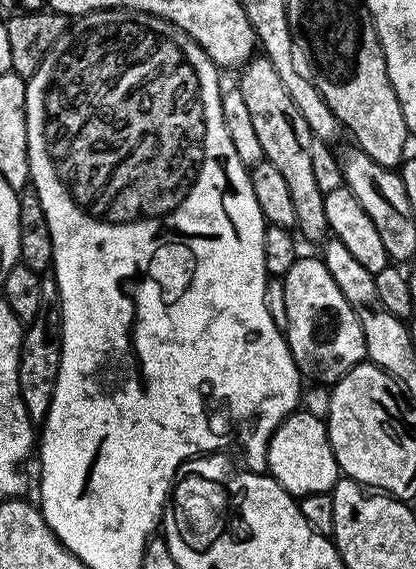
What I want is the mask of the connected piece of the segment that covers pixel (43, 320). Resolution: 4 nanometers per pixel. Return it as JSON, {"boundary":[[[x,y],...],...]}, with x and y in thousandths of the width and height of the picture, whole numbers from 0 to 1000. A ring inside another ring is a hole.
{"boundary":[[[113,475],[99,480],[99,487],[101,543],[60,578],[43,638],[48,699],[58,707],[58,721],[67,721],[82,742],[108,738],[115,717],[125,714],[125,692],[135,692],[135,664],[149,627],[149,543],[139,533],[139,497],[127,476]]]}

